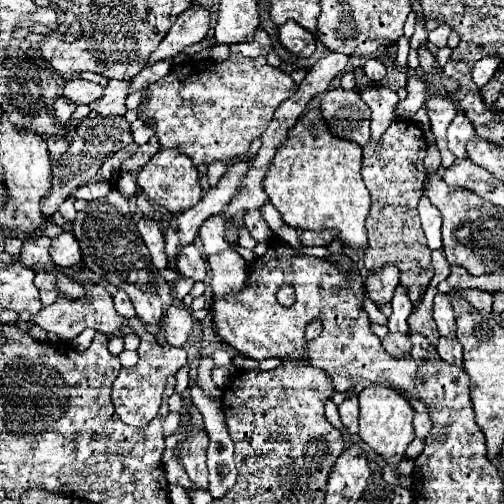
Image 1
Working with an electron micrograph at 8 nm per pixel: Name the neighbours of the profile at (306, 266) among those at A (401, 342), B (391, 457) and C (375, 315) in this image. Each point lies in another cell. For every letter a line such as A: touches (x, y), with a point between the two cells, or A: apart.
A: touches (390, 353)
B: touches (385, 386)
C: touches (365, 309)

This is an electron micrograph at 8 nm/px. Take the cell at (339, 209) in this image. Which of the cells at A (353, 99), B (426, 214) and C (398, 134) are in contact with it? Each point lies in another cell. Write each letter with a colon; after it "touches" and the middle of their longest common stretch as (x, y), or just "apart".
A: touches (334, 135)
B: apart
C: touches (370, 200)

